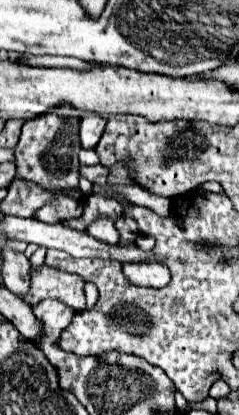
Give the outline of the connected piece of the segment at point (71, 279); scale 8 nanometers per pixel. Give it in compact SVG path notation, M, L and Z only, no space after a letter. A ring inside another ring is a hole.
M49 266L31 270L31 290L25 296L27 304L37 304L45 298L57 298L73 310L85 310L85 280L77 274L61 272Z

